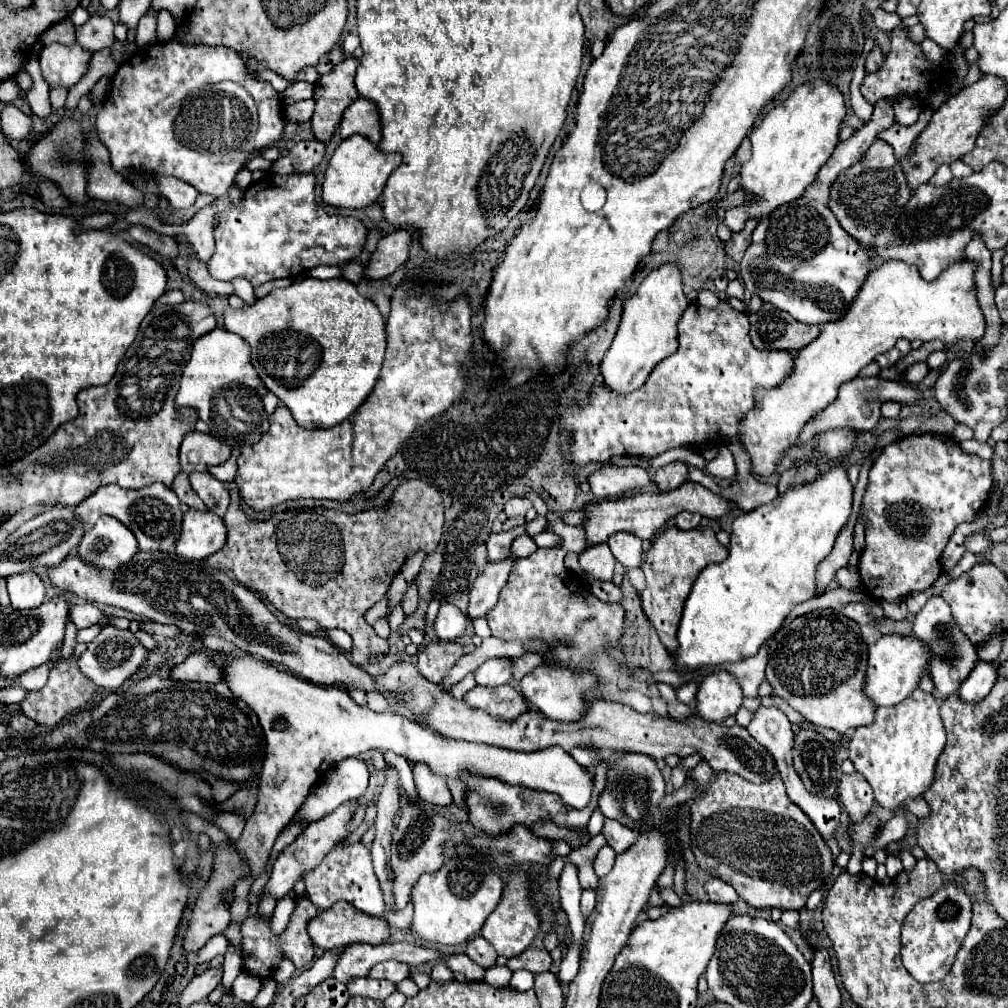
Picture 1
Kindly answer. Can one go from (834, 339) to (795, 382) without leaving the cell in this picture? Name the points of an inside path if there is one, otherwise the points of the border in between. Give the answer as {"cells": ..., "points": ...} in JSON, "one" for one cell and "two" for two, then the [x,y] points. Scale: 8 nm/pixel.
{"cells":"one","points":[[820,363]]}

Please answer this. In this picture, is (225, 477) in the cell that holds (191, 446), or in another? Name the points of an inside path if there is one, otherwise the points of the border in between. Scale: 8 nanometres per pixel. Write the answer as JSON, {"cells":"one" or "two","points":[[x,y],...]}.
{"cells":"two","points":[[208,472],[208,469],[210,467],[215,467],[216,465],[220,465],[220,463],[224,463],[224,461],[227,461],[231,457],[233,448]]}

